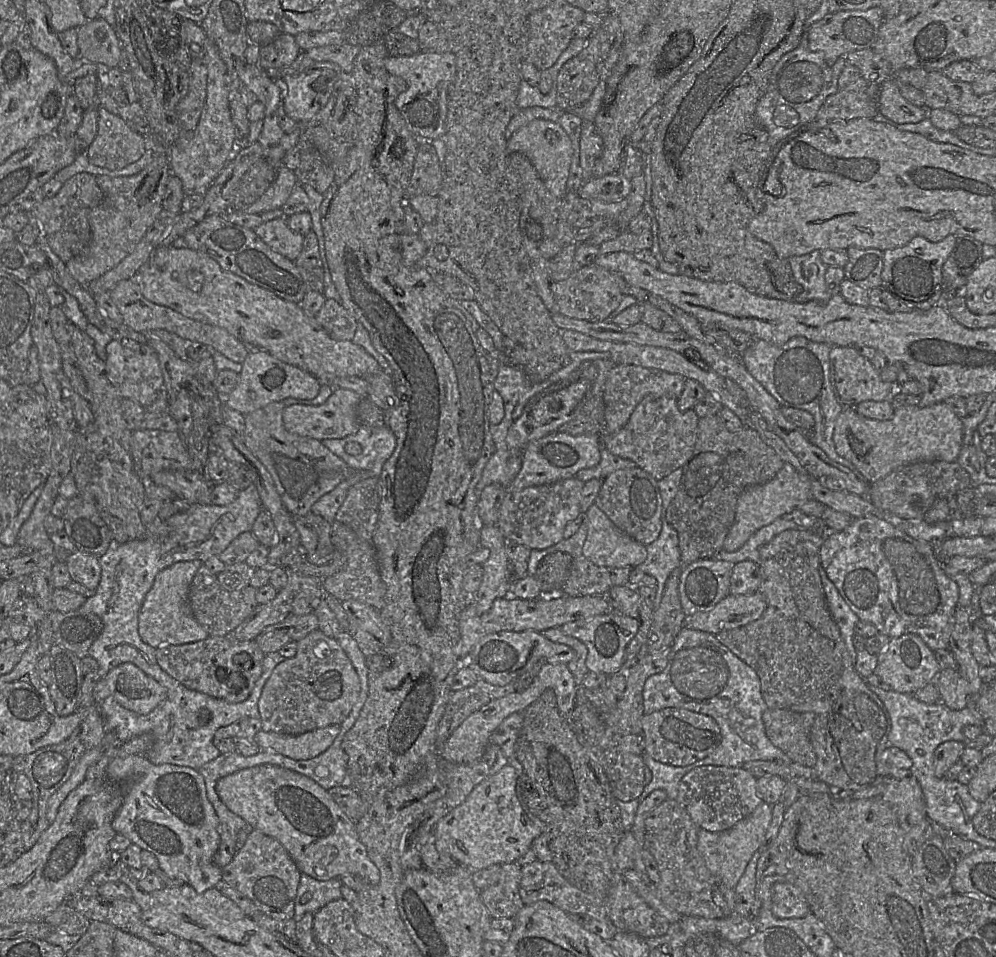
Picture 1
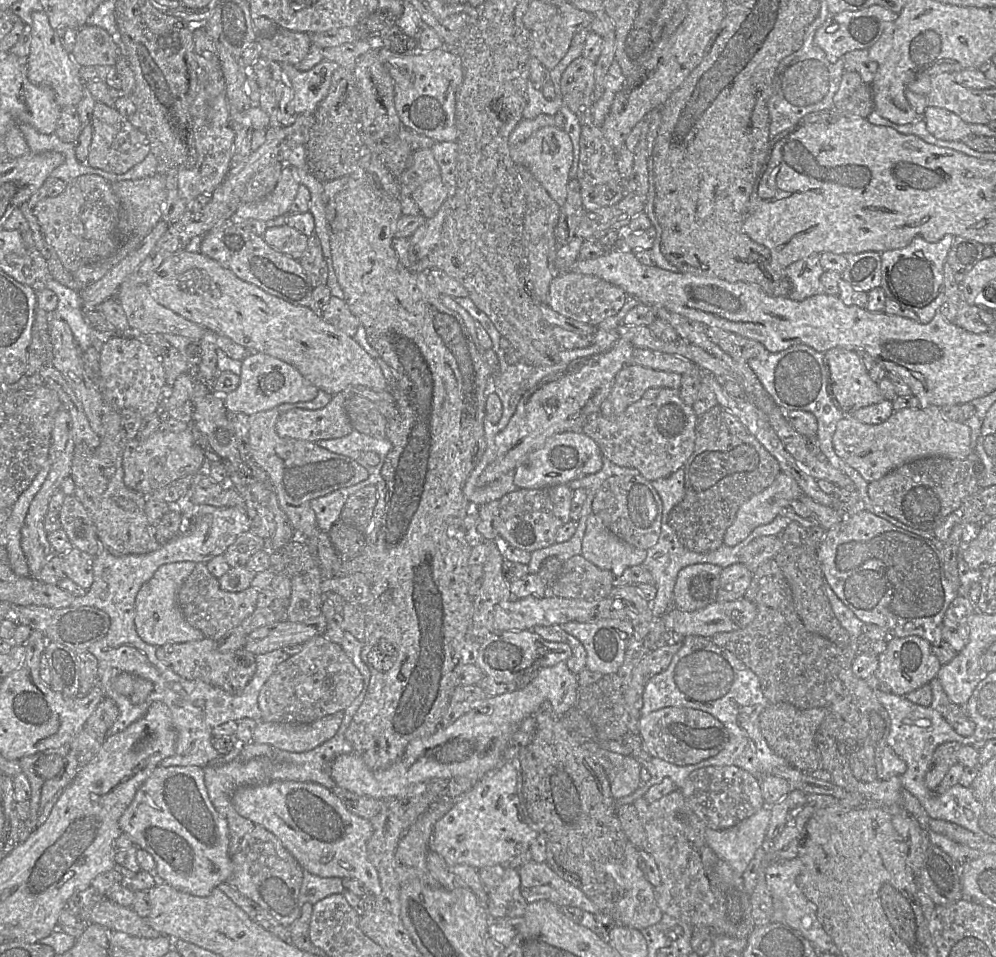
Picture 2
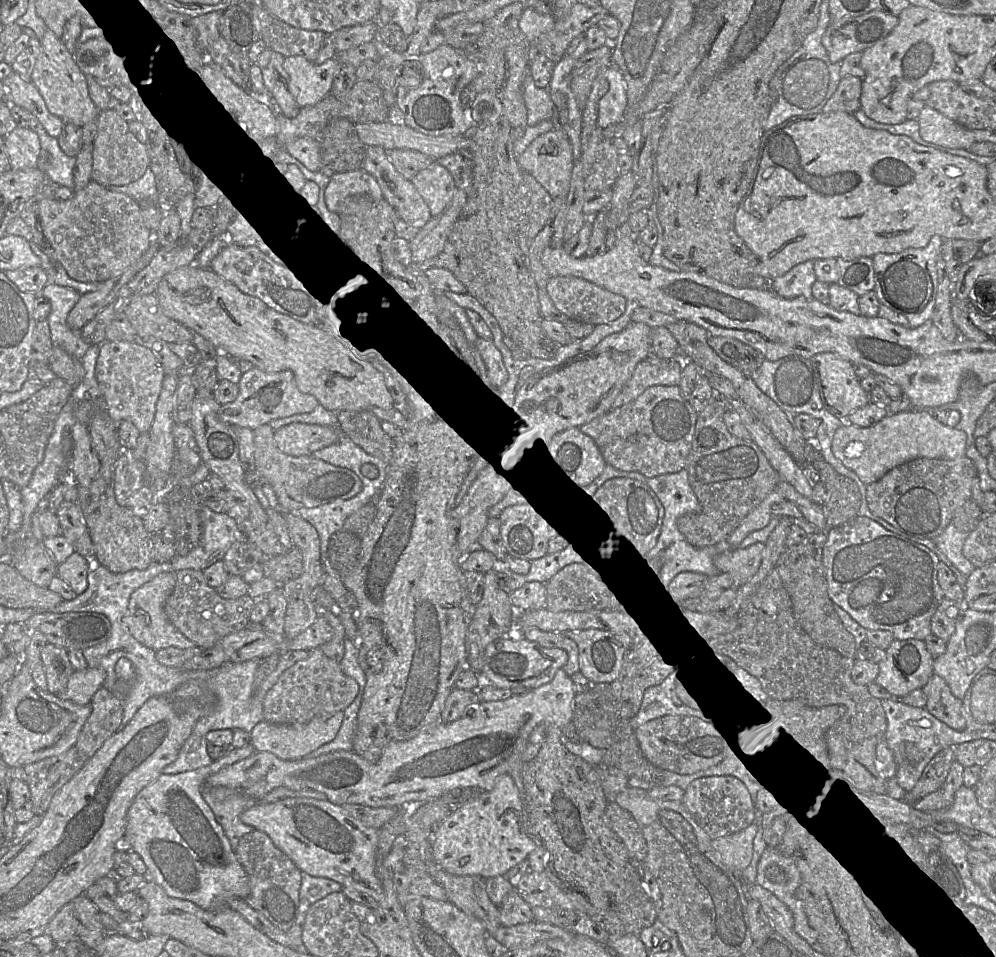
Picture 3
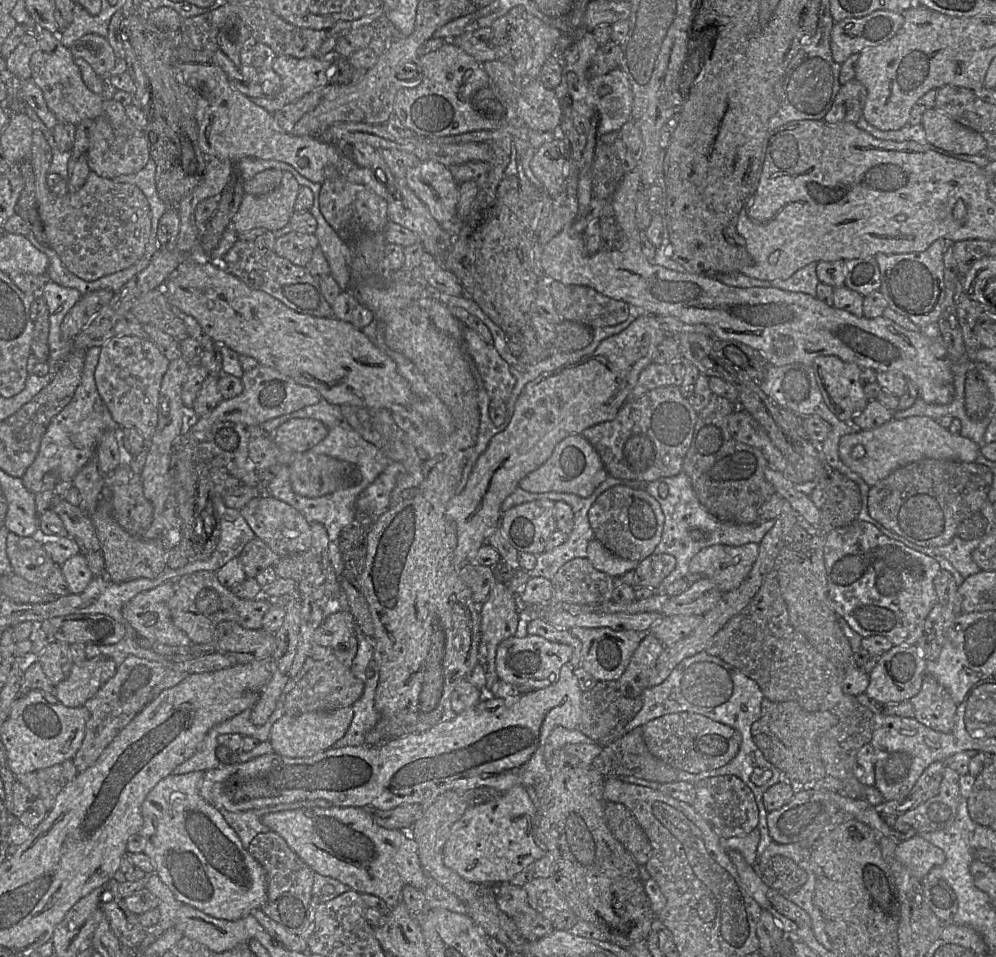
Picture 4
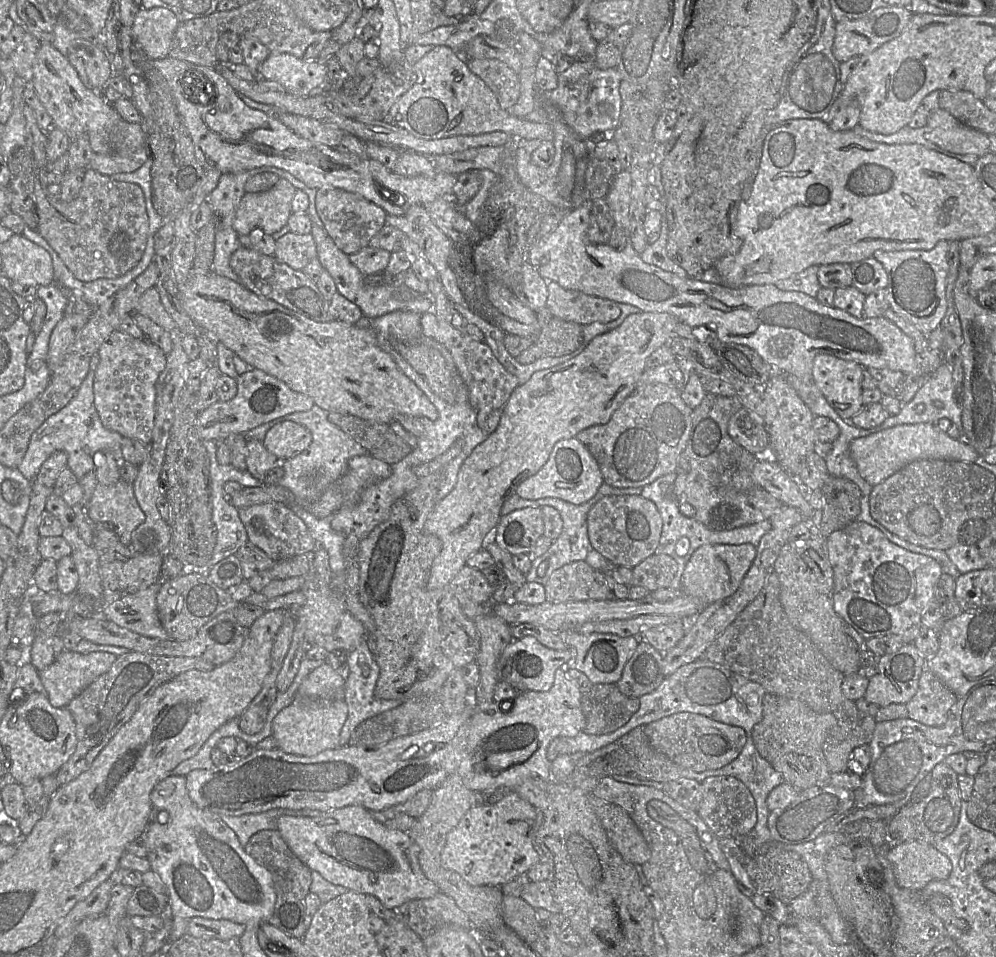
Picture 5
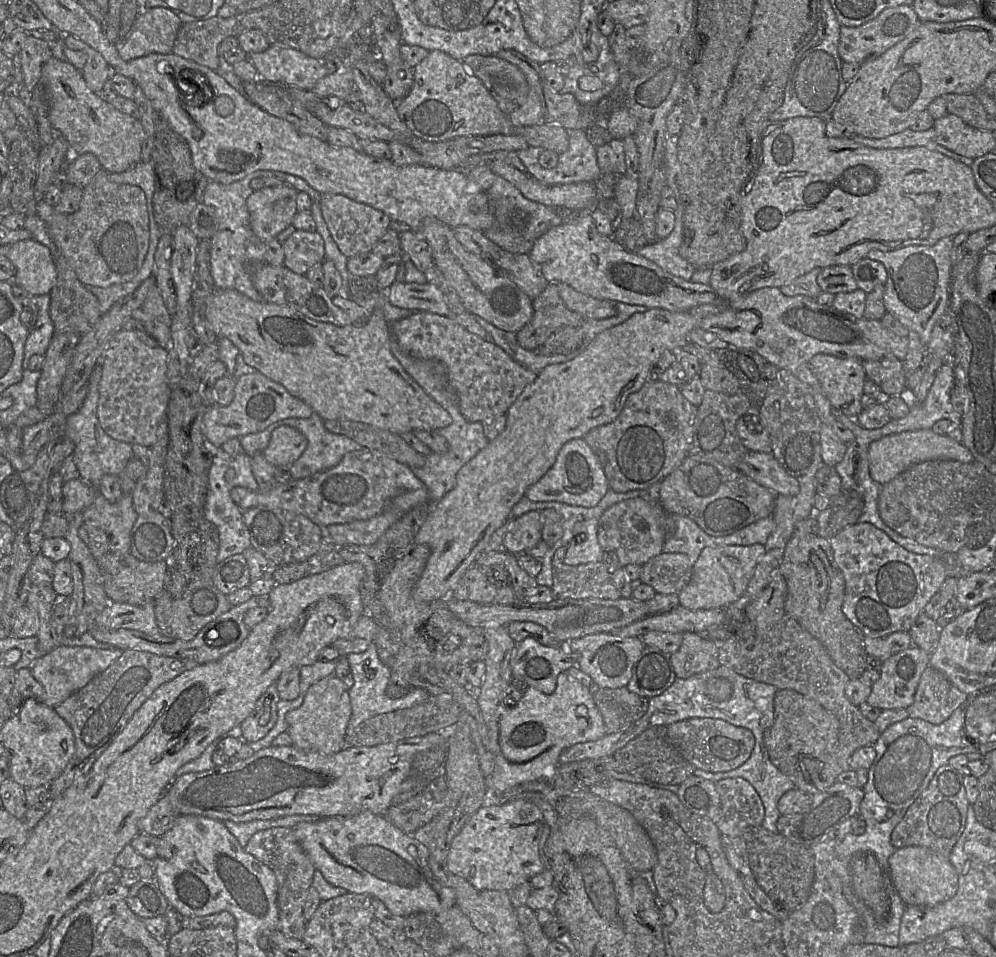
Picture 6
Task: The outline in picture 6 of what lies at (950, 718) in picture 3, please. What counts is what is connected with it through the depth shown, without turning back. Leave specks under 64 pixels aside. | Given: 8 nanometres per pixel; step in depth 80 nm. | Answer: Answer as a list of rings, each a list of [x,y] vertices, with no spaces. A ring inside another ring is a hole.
[[[928,666],[921,675],[913,703],[907,707],[911,718],[941,724],[962,705],[968,695],[952,684],[940,671]]]

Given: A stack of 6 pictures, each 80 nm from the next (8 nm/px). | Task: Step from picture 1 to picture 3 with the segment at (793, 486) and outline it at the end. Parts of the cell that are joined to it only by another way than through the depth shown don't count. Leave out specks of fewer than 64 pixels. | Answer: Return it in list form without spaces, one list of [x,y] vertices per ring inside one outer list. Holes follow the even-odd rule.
[[[778,485],[775,490],[764,498],[732,531],[726,538],[731,545],[737,545],[751,532],[762,529],[768,525],[772,519],[771,508],[774,504],[782,501],[784,498],[778,491]]]

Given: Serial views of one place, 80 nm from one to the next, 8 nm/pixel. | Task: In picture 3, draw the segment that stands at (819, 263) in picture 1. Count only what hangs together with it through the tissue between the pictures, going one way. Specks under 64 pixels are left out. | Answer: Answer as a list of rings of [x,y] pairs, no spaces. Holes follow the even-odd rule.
[[[808,260],[773,279],[773,291],[779,296],[792,299],[798,296],[812,298],[812,286],[817,281],[814,266],[816,260]]]

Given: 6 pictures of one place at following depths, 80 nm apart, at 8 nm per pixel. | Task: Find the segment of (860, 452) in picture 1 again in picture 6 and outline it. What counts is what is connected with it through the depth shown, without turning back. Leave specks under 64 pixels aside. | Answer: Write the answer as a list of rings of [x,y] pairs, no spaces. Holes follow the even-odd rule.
[[[932,429],[905,431],[882,437],[870,444],[868,458],[870,476],[879,484],[889,482],[910,466],[927,460],[954,460],[967,464],[975,462],[972,453],[962,442],[956,442],[946,434],[936,434]]]

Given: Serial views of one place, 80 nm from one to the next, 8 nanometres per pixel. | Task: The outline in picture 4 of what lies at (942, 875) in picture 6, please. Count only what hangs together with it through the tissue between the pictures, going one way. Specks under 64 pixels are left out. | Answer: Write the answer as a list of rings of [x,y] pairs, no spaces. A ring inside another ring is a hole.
[[[920,835],[900,841],[895,848],[896,859],[918,879],[923,879],[936,866],[943,864],[946,855]]]

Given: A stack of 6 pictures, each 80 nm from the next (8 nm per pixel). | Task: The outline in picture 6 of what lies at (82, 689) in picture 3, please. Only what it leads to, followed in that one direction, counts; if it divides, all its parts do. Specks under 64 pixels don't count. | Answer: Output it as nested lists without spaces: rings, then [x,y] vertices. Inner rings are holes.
[[[58,646],[49,653],[34,660],[29,668],[32,676],[44,689],[43,703],[54,708],[87,685],[96,675],[106,670],[122,653],[123,651],[118,648],[97,649],[79,646]]]

